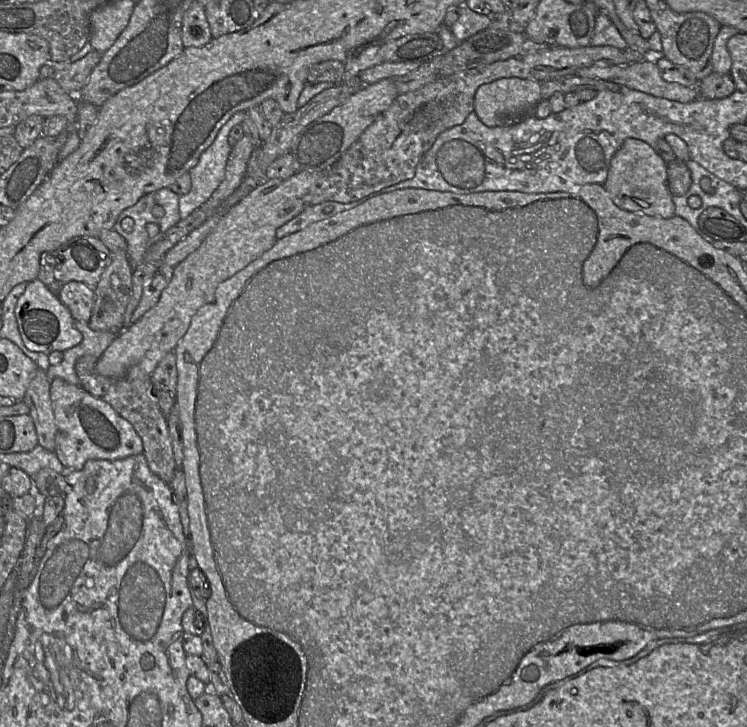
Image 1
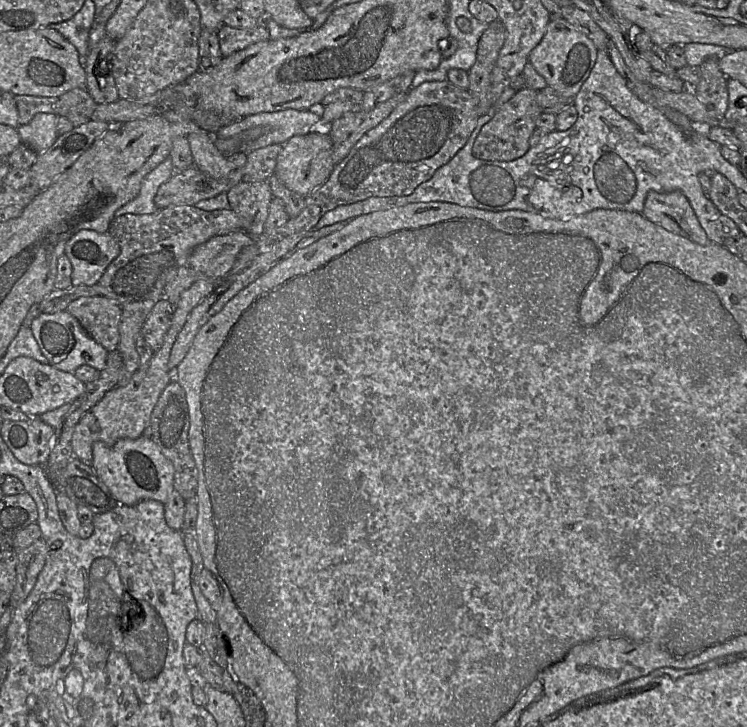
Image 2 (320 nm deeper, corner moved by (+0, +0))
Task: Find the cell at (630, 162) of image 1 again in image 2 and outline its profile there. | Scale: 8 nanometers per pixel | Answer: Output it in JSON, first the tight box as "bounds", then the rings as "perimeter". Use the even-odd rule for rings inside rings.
{"bounds":[642,191,710,245],"perimeter":[[[681,191],[648,192],[642,215],[666,230],[700,245],[710,243],[689,201]]]}

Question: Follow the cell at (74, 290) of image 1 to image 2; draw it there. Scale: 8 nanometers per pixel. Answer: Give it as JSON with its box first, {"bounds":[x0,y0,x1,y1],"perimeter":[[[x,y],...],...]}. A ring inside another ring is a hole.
{"bounds":[67,296,122,352],"perimeter":[[[105,296],[80,297],[69,304],[67,311],[108,352],[118,350],[122,317],[119,303]]]}

